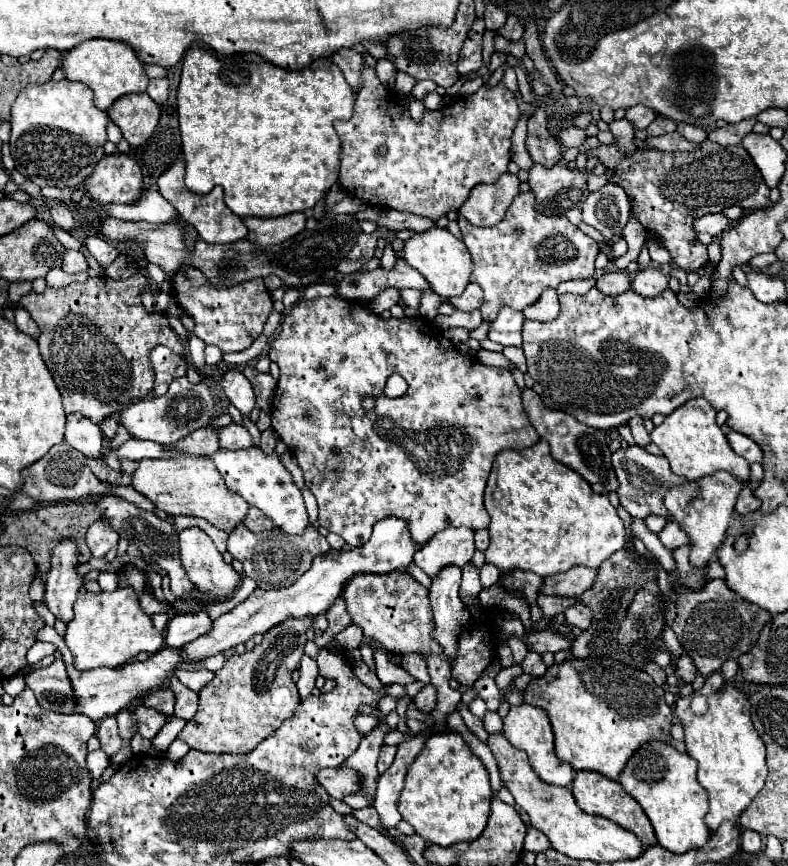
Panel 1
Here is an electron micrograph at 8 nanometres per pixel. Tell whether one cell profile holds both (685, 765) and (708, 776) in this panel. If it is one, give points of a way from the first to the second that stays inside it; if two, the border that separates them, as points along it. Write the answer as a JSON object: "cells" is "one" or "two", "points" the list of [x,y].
{"cells":"two","points":[[686,752],[697,761],[697,780],[708,794],[709,811],[704,821],[710,834]]}

